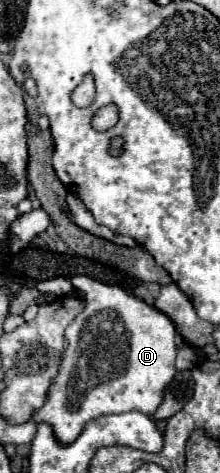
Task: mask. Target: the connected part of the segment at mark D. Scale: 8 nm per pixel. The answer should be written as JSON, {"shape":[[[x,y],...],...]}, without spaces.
{"shape":[[[75,275],[71,277],[71,283],[87,305],[83,313],[79,313],[65,331],[67,347],[59,365],[59,375],[53,379],[49,387],[47,403],[39,411],[35,411],[35,415],[31,417],[33,423],[39,423],[39,421],[49,423],[55,431],[55,437],[61,443],[75,441],[77,435],[83,431],[85,423],[101,415],[139,411],[151,417],[163,401],[163,391],[167,383],[171,383],[171,379],[177,373],[177,367],[175,367],[177,329],[167,315],[143,303],[141,299],[129,295],[121,287],[105,285],[87,275]]]}

